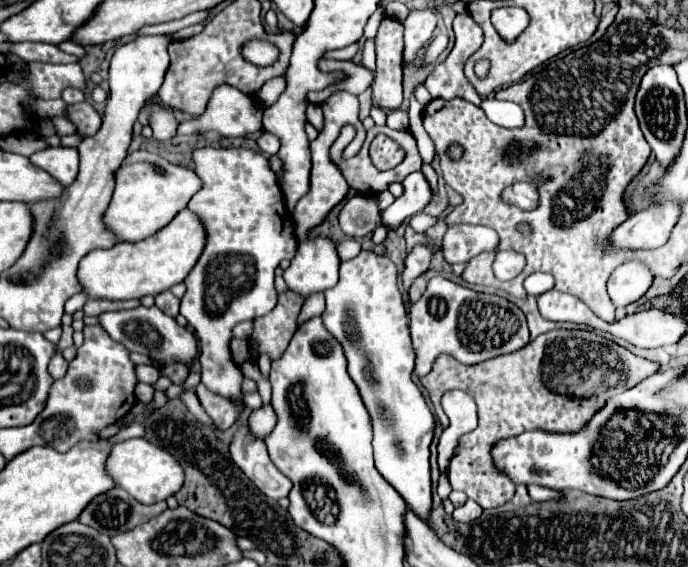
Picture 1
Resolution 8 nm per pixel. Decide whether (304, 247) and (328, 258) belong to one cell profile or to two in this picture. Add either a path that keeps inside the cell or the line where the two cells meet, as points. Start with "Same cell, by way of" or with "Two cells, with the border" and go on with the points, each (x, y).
Same cell, by way of (314, 265)

